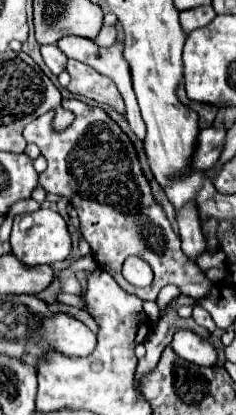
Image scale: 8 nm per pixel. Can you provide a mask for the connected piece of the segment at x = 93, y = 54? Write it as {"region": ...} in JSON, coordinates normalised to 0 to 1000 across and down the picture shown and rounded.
{"region":[[[292,84],[292,89],[267,89],[242,104],[242,113],[292,142],[343,147],[487,195],[487,205],[504,210],[504,224],[530,239],[547,306],[581,325],[581,335],[606,340],[614,335],[614,296],[597,287],[589,253],[581,253],[572,224],[564,224],[564,210],[547,200],[547,152],[530,152],[530,137],[521,137],[521,104],[479,104],[470,113],[419,113],[386,94]]]}

